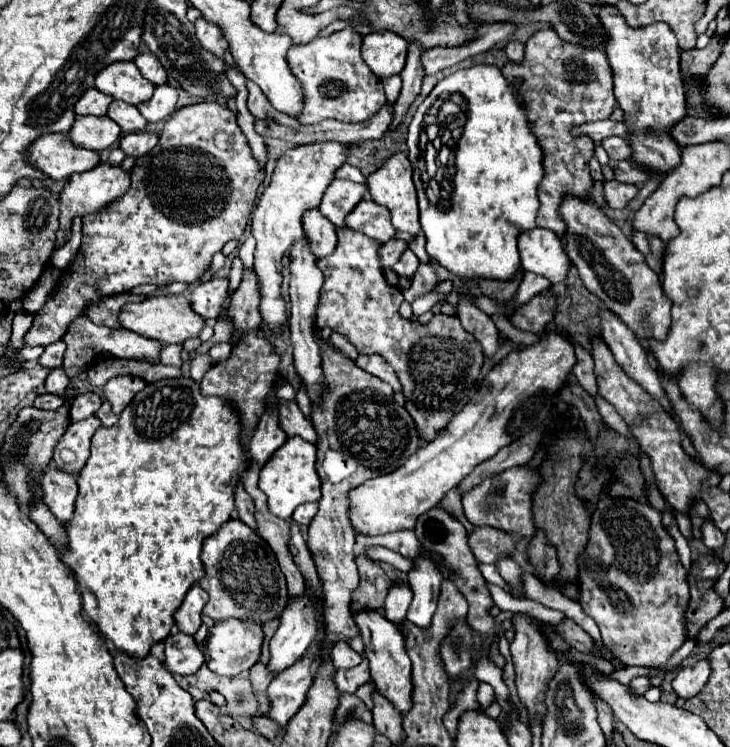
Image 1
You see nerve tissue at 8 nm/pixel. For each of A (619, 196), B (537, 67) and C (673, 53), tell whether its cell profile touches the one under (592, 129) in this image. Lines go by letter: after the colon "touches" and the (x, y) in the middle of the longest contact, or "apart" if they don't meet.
A: apart
B: touches (585, 134)
C: touches (628, 129)

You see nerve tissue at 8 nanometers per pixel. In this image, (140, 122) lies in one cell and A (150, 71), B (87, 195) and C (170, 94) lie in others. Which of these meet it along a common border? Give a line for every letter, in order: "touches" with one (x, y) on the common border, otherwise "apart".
A: apart
B: apart
C: touches (141, 114)

